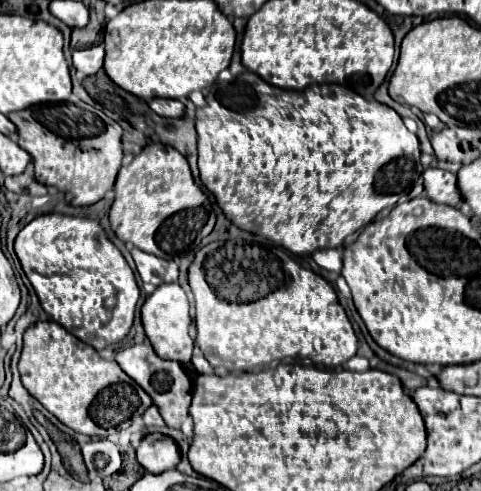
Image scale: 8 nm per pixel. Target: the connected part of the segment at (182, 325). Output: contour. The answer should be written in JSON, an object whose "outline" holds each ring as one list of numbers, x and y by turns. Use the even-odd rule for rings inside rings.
{"outline":[[178,283,158,287,144,301,144,305,140,309,140,315,142,315,142,325,146,329,146,335,152,343,152,347,154,347,154,351,162,359,172,359,172,361,178,361,180,365,188,365,190,357,192,357,194,341,188,335,190,315,188,315,188,299,186,299,186,293,182,291,182,287]]}

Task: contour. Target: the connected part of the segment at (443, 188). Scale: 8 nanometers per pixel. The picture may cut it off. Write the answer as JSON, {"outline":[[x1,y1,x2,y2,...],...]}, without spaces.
{"outline":[[430,167,424,171,424,189,428,199,434,203,446,203,446,205,458,205,462,203,462,197,458,193,456,175,438,167]]}

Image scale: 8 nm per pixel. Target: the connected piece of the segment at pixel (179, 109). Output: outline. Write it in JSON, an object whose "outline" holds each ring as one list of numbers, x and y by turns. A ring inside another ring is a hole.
{"outline":[[152,99,150,109,160,115,160,113,184,113,184,105,178,99]]}

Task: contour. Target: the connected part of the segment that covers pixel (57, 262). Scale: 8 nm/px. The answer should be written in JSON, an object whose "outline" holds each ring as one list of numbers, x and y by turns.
{"outline":[[62,213,38,215,16,235,14,251,42,309,68,333,96,351,102,351,128,335,140,289,124,255,106,239,100,223]]}

